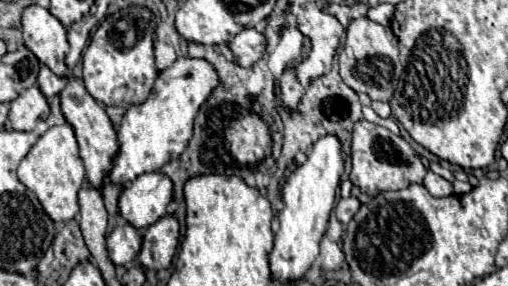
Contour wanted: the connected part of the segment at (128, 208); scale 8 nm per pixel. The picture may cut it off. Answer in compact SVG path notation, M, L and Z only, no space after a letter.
M143 173L119 197L119 213L131 225L143 229L165 215L171 197L173 183L165 173Z

